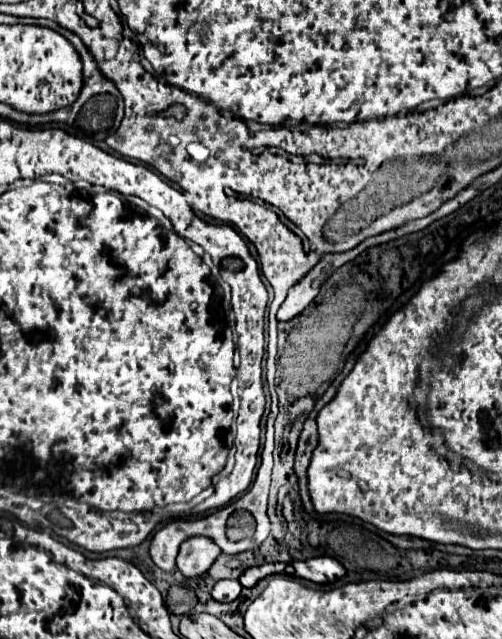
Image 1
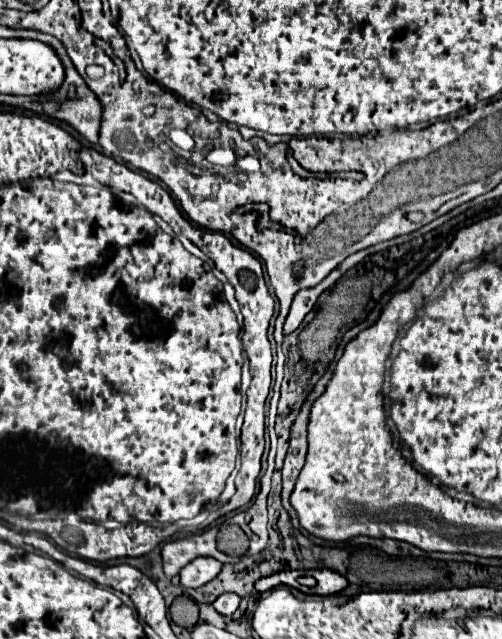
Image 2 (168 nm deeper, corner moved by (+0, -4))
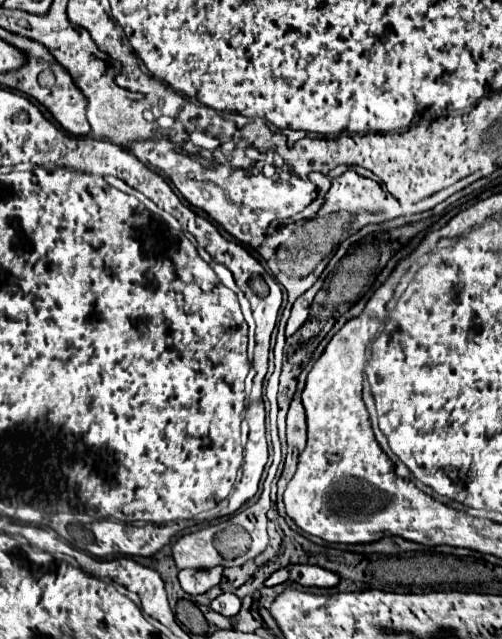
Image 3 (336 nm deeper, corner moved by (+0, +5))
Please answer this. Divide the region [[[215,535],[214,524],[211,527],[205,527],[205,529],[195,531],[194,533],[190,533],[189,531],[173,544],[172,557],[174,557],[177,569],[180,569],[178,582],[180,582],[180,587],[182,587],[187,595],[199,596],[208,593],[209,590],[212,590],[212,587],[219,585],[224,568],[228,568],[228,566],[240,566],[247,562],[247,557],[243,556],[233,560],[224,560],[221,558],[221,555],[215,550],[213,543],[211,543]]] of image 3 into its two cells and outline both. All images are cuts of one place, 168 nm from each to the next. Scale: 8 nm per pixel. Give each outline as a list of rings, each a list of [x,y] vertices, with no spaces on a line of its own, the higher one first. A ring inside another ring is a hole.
[[[215,524],[201,531],[190,531],[177,539],[172,547],[172,557],[177,569],[212,570],[212,567],[240,566],[247,562],[247,557],[241,556],[233,560],[224,560],[213,546]]]
[[[223,566],[212,567],[212,570],[182,569],[178,573],[180,587],[187,595],[199,596],[208,593],[222,580]]]

